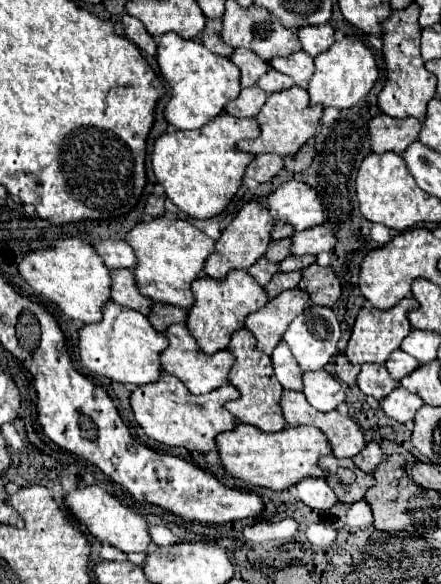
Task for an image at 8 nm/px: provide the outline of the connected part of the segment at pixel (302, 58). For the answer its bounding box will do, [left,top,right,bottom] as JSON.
[270,50,314,88]

